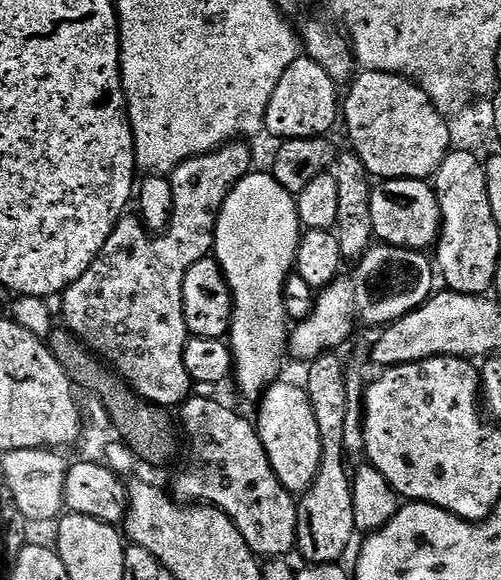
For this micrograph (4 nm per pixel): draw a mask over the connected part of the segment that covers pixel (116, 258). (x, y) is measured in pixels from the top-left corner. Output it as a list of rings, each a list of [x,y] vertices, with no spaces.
[[[231,141],[224,143],[213,151],[206,151],[203,155],[193,155],[190,159],[183,160],[173,171],[169,172],[168,178],[172,185],[172,201],[174,202],[174,214],[170,217],[169,226],[165,231],[158,234],[151,234],[142,226],[142,220],[137,217],[131,219],[119,218],[114,226],[110,228],[110,236],[106,238],[105,245],[98,252],[98,256],[90,262],[90,267],[83,273],[75,283],[70,284],[65,291],[61,292],[62,315],[66,318],[65,326],[70,332],[82,340],[89,350],[93,351],[103,363],[109,365],[124,382],[133,389],[138,398],[147,402],[154,403],[158,407],[167,409],[177,408],[186,402],[192,395],[192,380],[190,374],[186,372],[186,366],[182,360],[182,354],[186,348],[188,332],[186,329],[186,318],[182,312],[182,290],[184,289],[184,277],[186,271],[196,261],[207,258],[214,250],[214,227],[218,224],[218,212],[222,209],[223,201],[228,197],[228,193],[243,179],[244,176],[251,174],[250,151],[245,147],[245,142]]]

